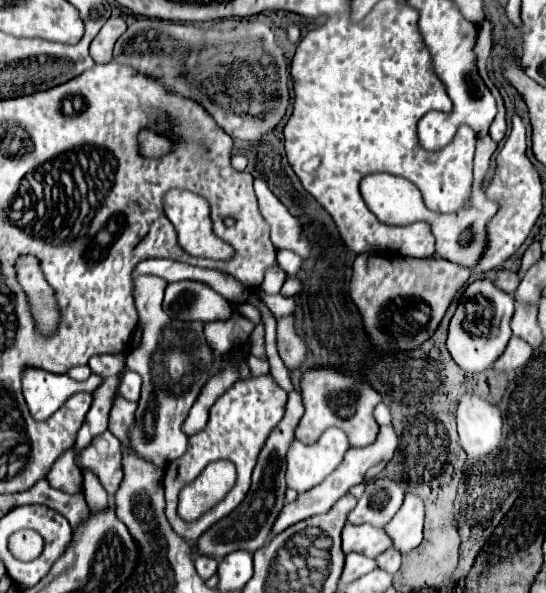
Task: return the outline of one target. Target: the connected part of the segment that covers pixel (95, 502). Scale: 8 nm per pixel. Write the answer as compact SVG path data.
M84 472L84 496L88 502L88 508L92 512L102 512L110 508L110 500L106 496L106 490L100 486L98 478L92 472Z

